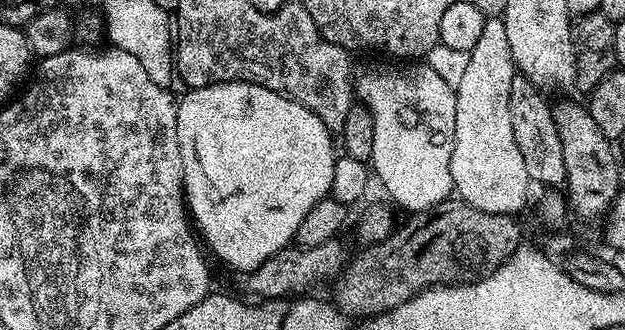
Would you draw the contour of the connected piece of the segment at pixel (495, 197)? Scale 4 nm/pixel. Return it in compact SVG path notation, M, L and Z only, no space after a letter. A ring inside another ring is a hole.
M490 16L479 42L475 42L469 52L467 71L455 86L455 134L449 167L456 195L465 203L491 214L512 217L524 210L531 189L523 154L519 154L519 146L515 146L515 130L511 130L509 99L514 74L507 26L501 16Z

